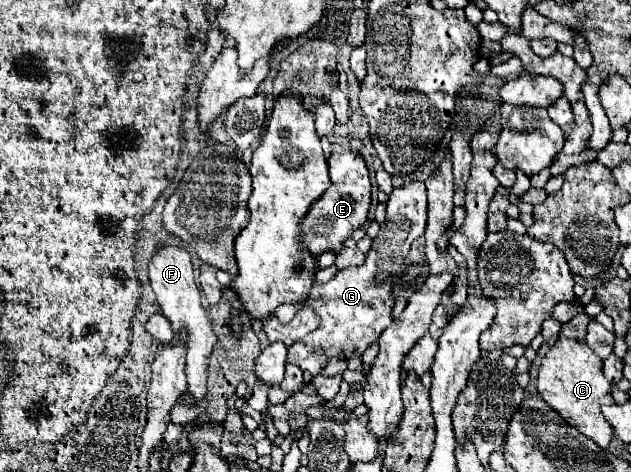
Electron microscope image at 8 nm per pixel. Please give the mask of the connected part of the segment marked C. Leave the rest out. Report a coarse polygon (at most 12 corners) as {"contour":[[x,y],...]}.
{"contour":[[558,339],[538,373],[538,393],[602,449],[614,403],[600,357]]}

